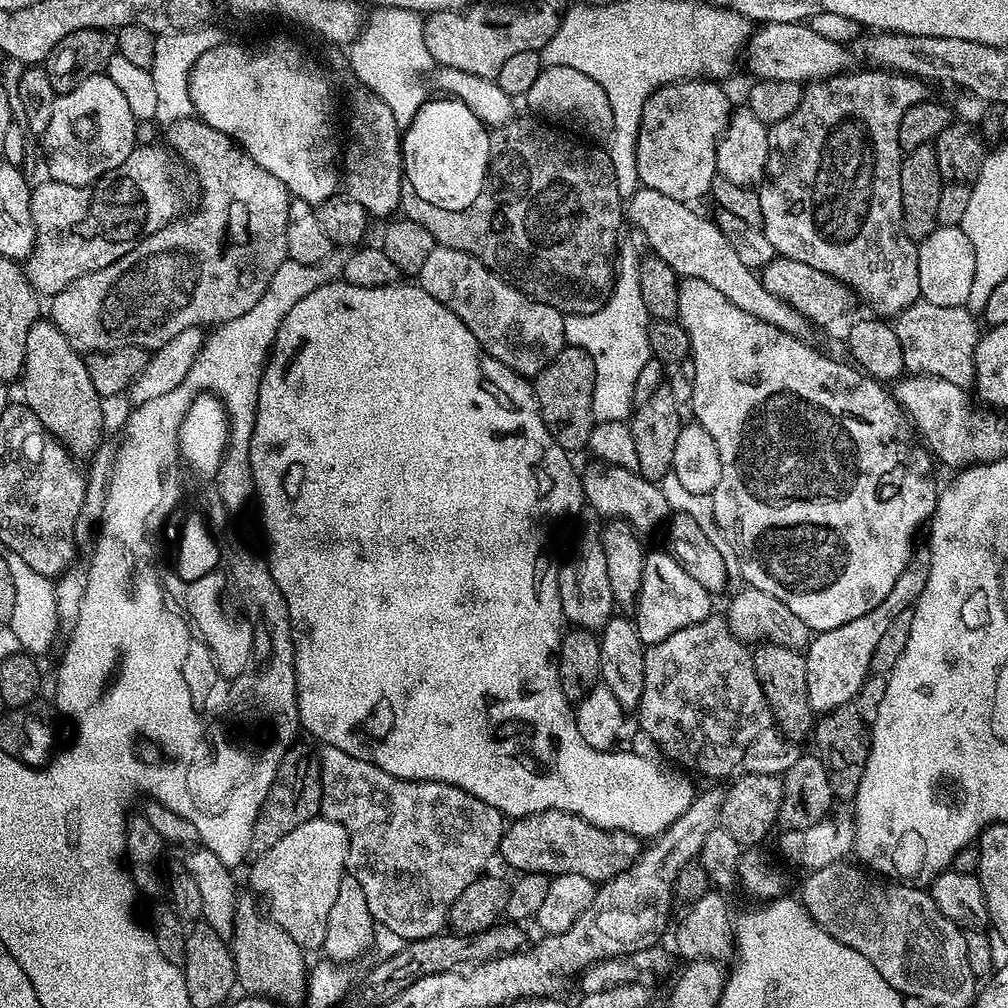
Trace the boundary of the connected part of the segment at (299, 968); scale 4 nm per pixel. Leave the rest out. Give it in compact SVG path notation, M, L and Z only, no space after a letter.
M240 894L236 897L236 917L230 937L239 991L250 996L263 996L273 1002L281 1000L284 1004L299 1005L305 999L309 978L306 962L304 964L305 949L300 948L282 926L265 915L251 895L248 896Z

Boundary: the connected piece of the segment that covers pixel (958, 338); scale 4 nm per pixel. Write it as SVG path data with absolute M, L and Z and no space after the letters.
M925 302L902 310L899 316L895 317L894 327L898 334L898 343L902 346L905 369L921 376L946 378L946 382L954 382L959 388L967 389L976 378L974 354L976 343L980 341L982 335L981 329L978 330L972 325L972 319L974 319L973 313L963 307L943 308Z

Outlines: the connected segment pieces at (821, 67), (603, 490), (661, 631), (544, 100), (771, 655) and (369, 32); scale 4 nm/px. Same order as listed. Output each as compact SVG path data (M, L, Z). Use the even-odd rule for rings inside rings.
M804 22L795 24L764 24L757 27L748 37L748 68L756 80L777 80L778 82L798 82L803 85L813 80L825 80L839 72L847 72L853 67L853 53L838 42L822 38Z
M591 462L580 472L580 485L587 507L601 518L624 520L637 533L652 532L669 519L670 509L662 494L660 484L647 480L639 471L631 472L622 466Z
M649 551L644 558L642 566L642 582L640 593L636 595L634 605L634 623L638 630L638 638L645 646L657 644L677 630L686 630L686 626L694 626L694 622L702 622L708 616L713 615L713 593L707 592L682 566L674 559L671 552Z
M570 66L541 67L534 86L530 86L526 103L527 111L535 114L541 121L559 126L580 138L607 137L612 131L610 98L606 98L606 90L602 90L602 86L594 82L594 78L589 78Z
M760 642L751 649L754 662L754 674L758 674L758 682L762 686L762 694L766 696L766 702L772 711L772 719L775 727L779 728L789 740L803 741L803 736L813 731L814 713L810 706L810 698L806 690L806 662L803 655L797 649Z
M373 7L371 11L367 13L360 35L347 49L348 60L357 78L364 83L361 85L390 106L394 122L404 130L426 101L420 75L431 73L434 68L432 55L426 50L424 41L425 17L409 8Z

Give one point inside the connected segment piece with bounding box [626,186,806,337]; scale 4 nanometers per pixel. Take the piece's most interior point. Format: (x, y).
(692, 246)

